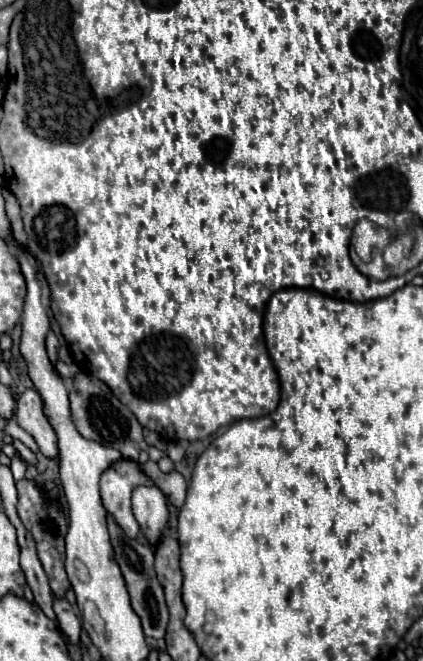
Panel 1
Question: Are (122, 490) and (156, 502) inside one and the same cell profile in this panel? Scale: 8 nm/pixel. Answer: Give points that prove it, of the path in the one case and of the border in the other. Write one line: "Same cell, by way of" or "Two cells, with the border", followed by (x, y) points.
Two cells, with the border (141, 535), (141, 529), (138, 520), (135, 518), (134, 512), (132, 511), (132, 493), (134, 492), (134, 489), (136, 489), (136, 487), (154, 485)

